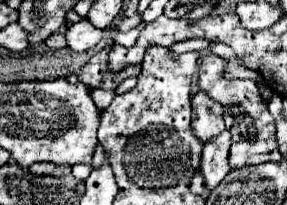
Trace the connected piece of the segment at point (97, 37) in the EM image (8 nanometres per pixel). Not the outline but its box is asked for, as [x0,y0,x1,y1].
[67,18,103,52]

